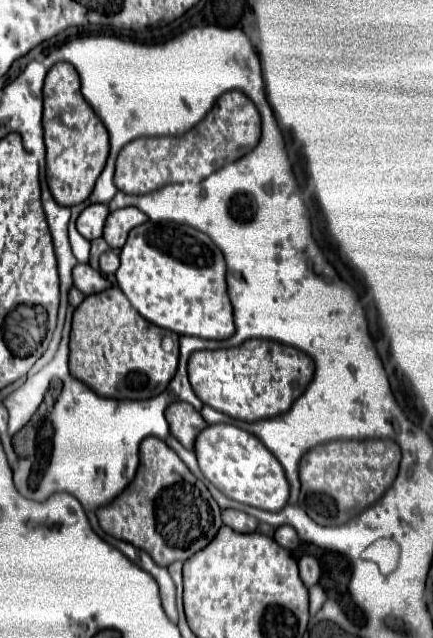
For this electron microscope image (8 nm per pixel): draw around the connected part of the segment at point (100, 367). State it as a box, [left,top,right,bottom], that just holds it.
[70,286,178,400]

